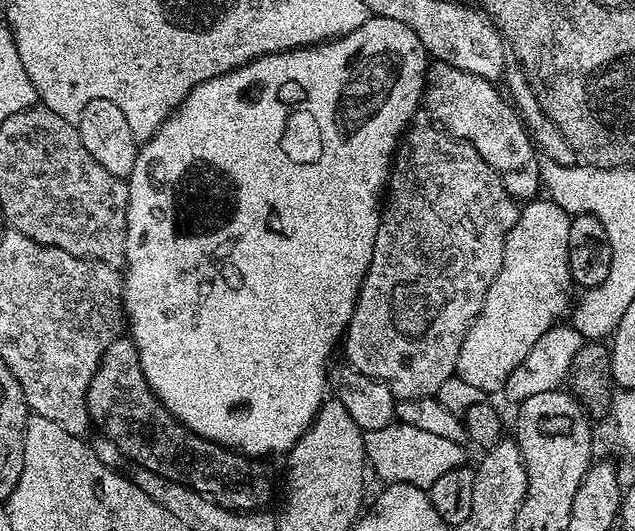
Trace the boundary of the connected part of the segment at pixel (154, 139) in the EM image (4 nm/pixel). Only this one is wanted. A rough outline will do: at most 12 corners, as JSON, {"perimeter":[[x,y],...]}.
{"perimeter":[[370,16],[204,80],[139,145],[150,391],[308,432],[426,49]]}

